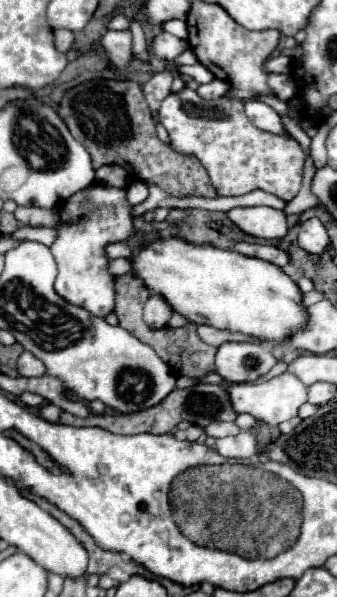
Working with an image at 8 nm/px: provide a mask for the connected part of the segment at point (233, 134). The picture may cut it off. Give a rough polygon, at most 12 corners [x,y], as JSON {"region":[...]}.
{"region":[[185,86],[161,102],[175,152],[219,196],[297,196],[291,136],[255,128],[239,98]]}

